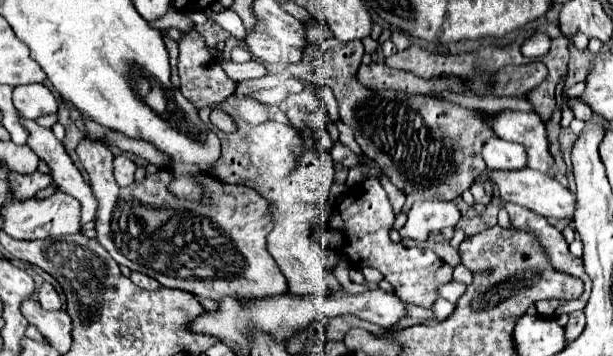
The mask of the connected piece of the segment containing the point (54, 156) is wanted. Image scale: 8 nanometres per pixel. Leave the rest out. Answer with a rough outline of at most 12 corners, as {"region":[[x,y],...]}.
{"region":[[35,120],[19,122],[27,146],[47,162],[57,188],[81,202],[81,226],[95,218],[89,182],[63,142]]}

